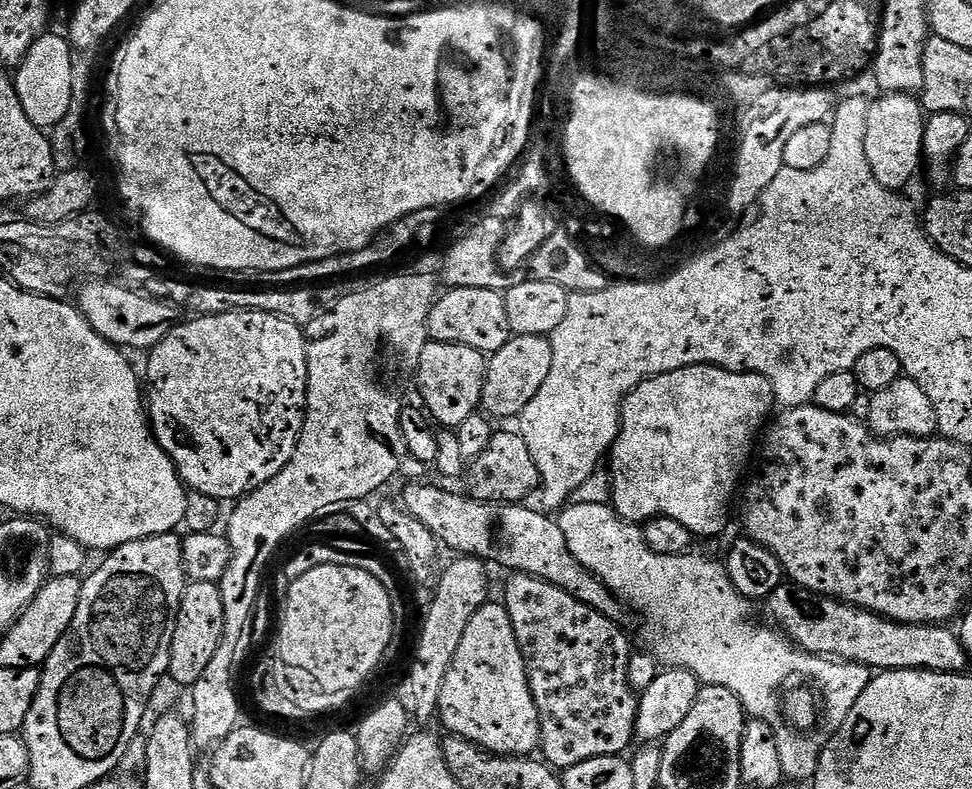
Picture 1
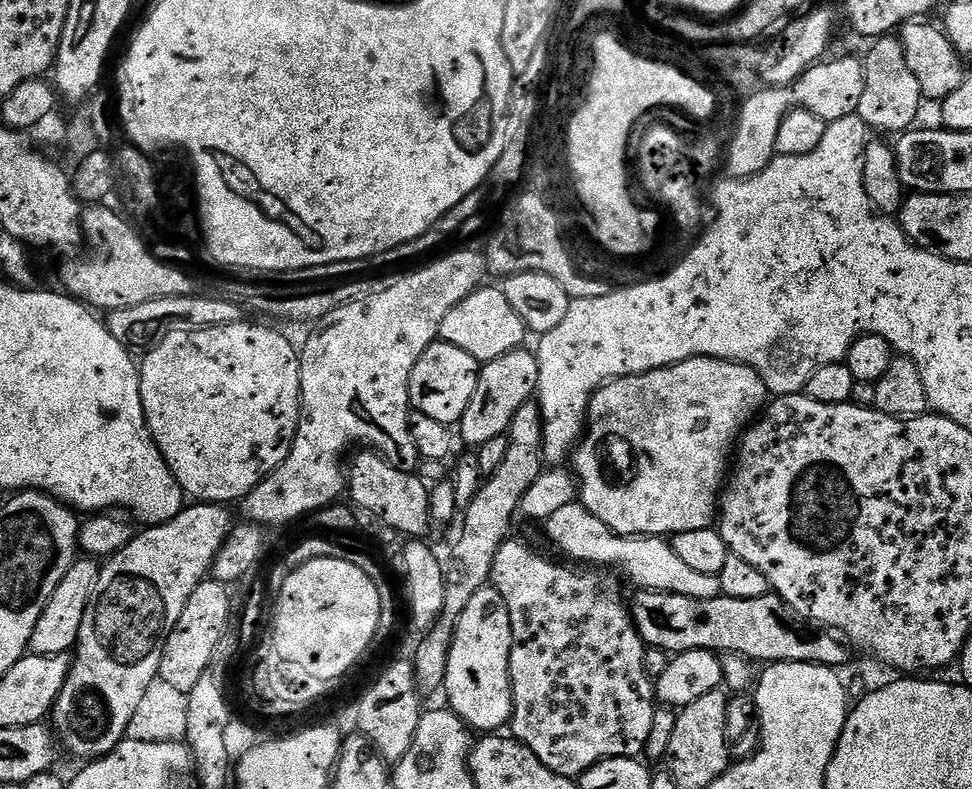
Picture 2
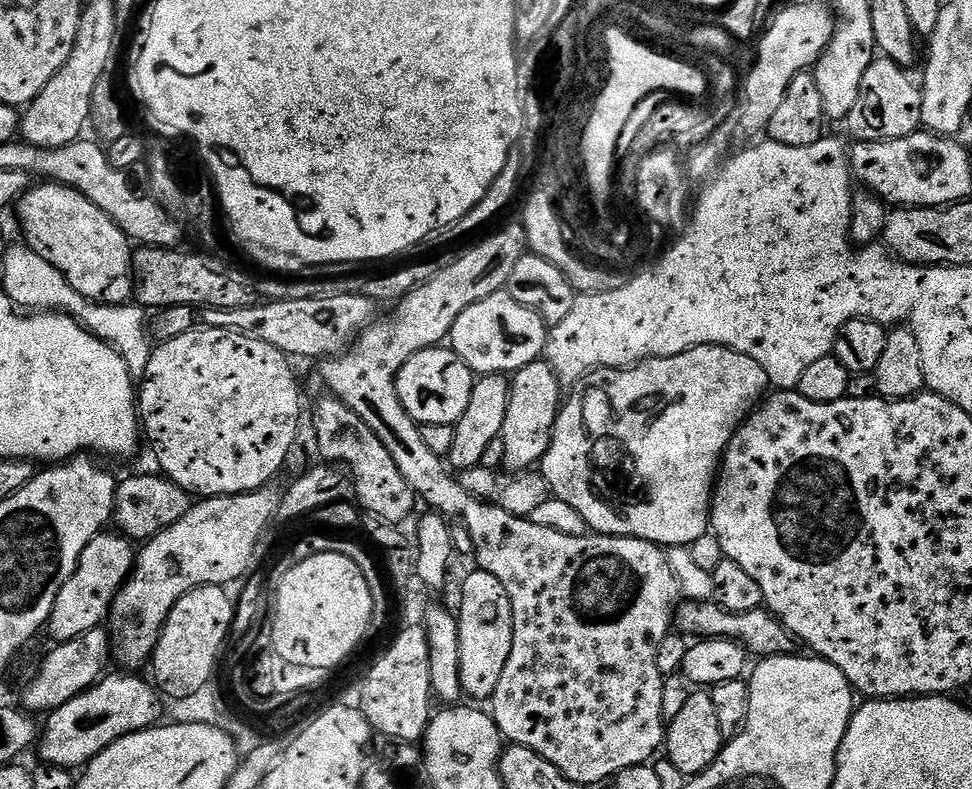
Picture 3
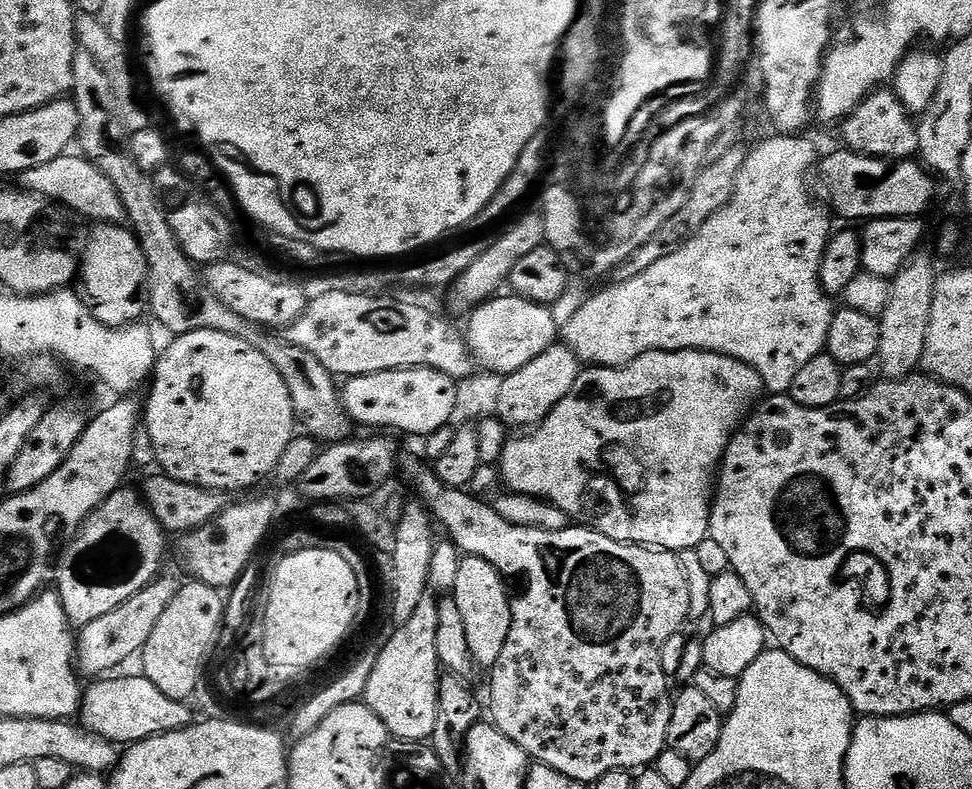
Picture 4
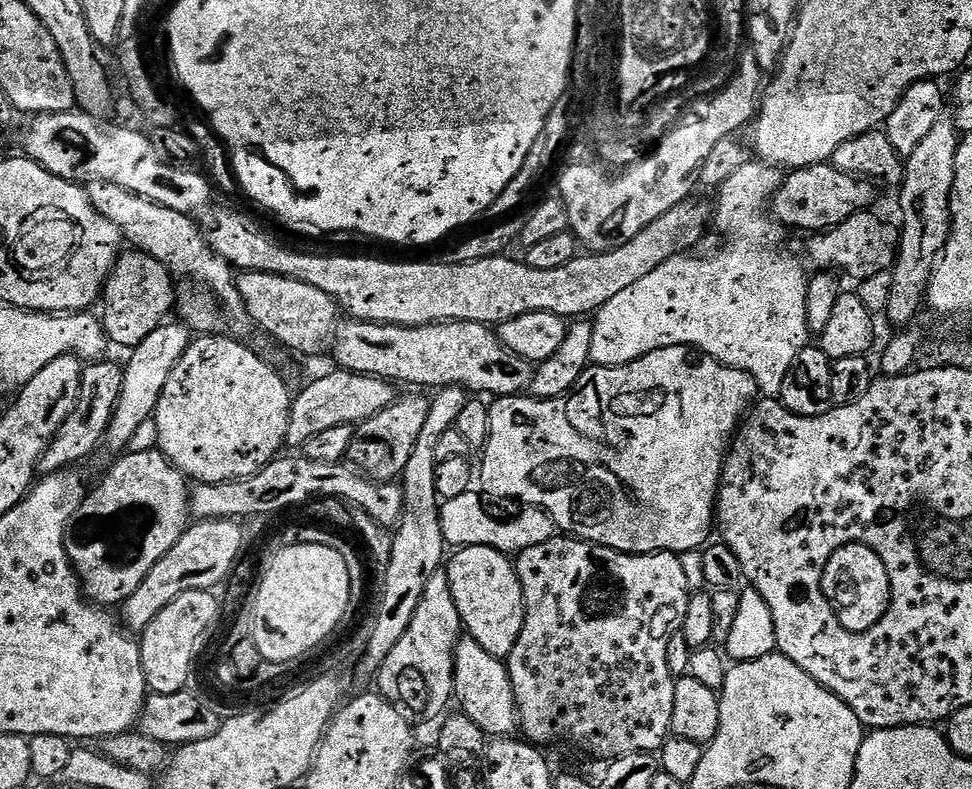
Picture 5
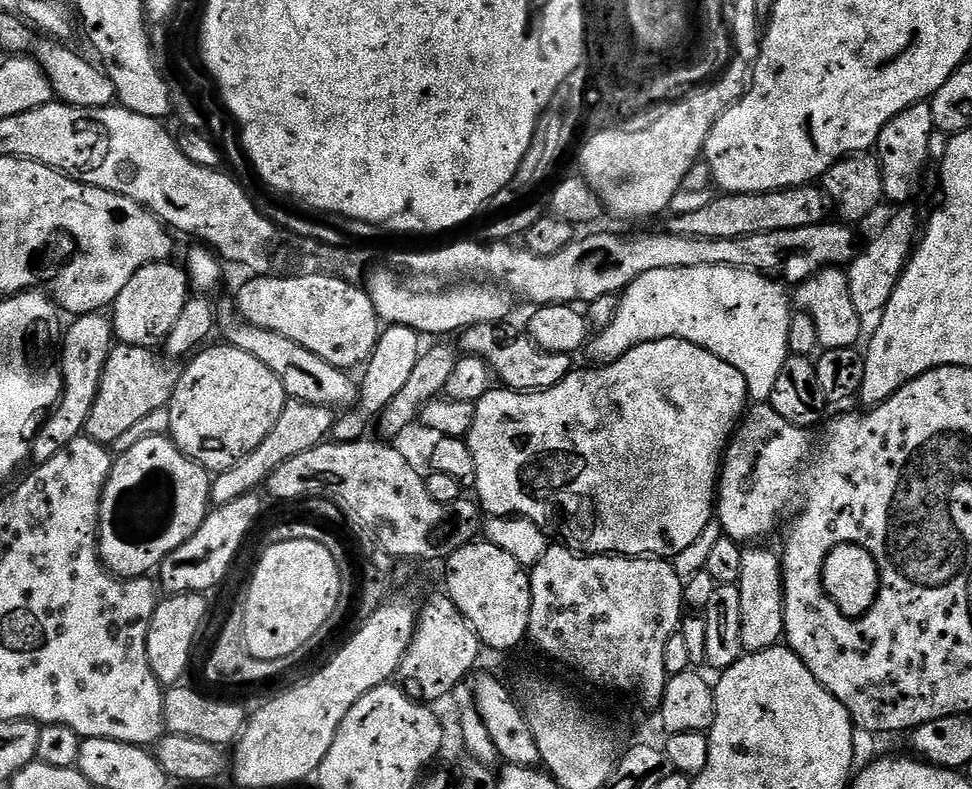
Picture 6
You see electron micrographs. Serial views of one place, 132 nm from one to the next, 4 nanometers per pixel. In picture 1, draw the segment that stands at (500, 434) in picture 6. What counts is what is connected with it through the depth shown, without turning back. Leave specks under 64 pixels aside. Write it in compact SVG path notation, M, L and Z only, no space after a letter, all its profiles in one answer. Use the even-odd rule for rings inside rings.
M699 364L649 376L620 407L620 433L612 443L606 464L612 479L612 507L624 520L634 524L643 525L646 520L665 516L682 522L693 537L718 535L728 524L732 495L736 487L737 492L741 487L740 475L752 456L752 443L769 423L772 408L774 397L770 382L757 372L731 372L713 364Z

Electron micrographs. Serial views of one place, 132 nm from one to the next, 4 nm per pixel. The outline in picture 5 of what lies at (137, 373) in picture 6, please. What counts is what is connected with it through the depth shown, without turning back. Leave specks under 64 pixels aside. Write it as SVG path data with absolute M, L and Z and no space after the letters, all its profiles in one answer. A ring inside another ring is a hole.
M101 358L89 363L82 374L82 388L78 390L78 402L66 422L62 422L62 430L50 442L50 446L42 454L40 476L49 476L63 468L79 465L79 460L84 460L96 447L105 443L110 420L116 409L118 398L124 389L124 370L118 363L111 364L108 358Z

